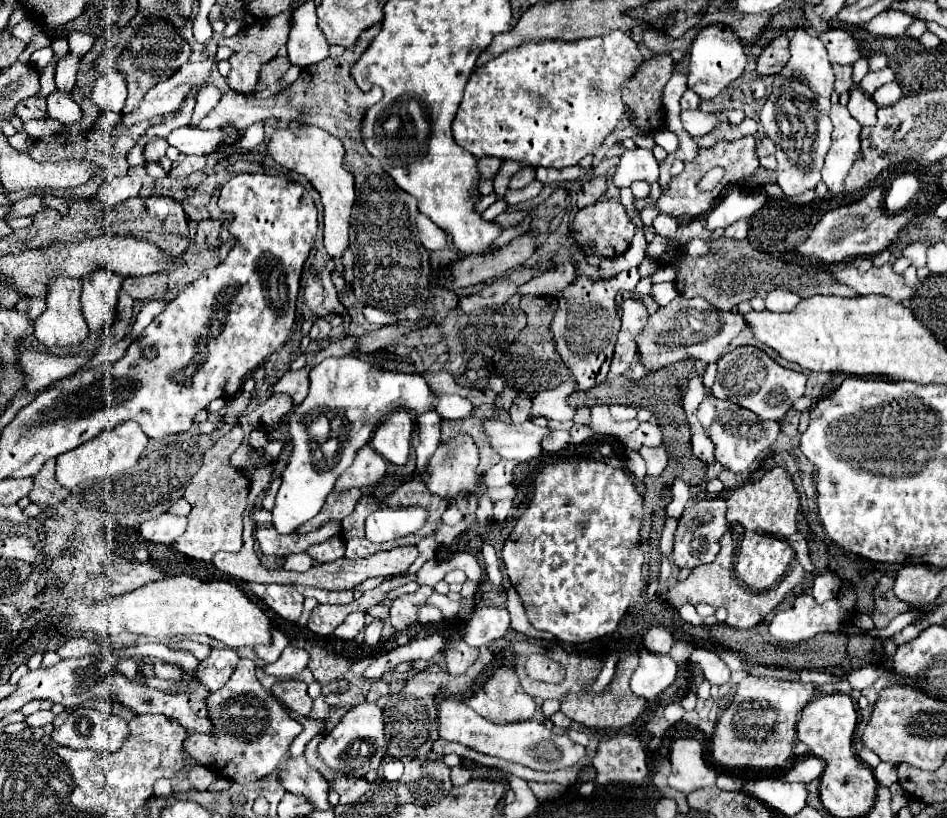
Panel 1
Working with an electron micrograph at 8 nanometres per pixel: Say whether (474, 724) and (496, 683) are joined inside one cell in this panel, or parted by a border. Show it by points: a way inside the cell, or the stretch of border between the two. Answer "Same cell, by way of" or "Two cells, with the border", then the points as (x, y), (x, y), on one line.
Two cells, with the border (462, 701), (467, 707), (473, 708), (481, 717), (488, 719), (491, 723), (522, 723), (533, 718)

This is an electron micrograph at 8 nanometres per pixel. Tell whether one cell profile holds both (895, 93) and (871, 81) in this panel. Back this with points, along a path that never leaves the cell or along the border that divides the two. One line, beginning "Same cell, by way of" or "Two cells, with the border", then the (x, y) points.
Two cells, with the border (873, 96), (873, 93), (879, 87), (895, 80)

